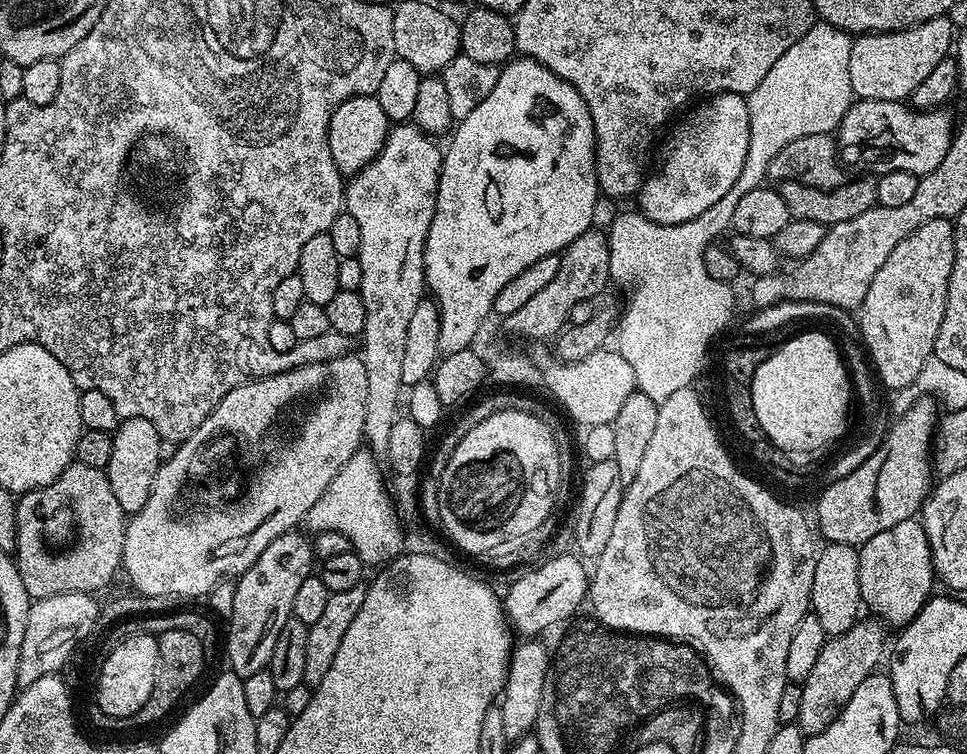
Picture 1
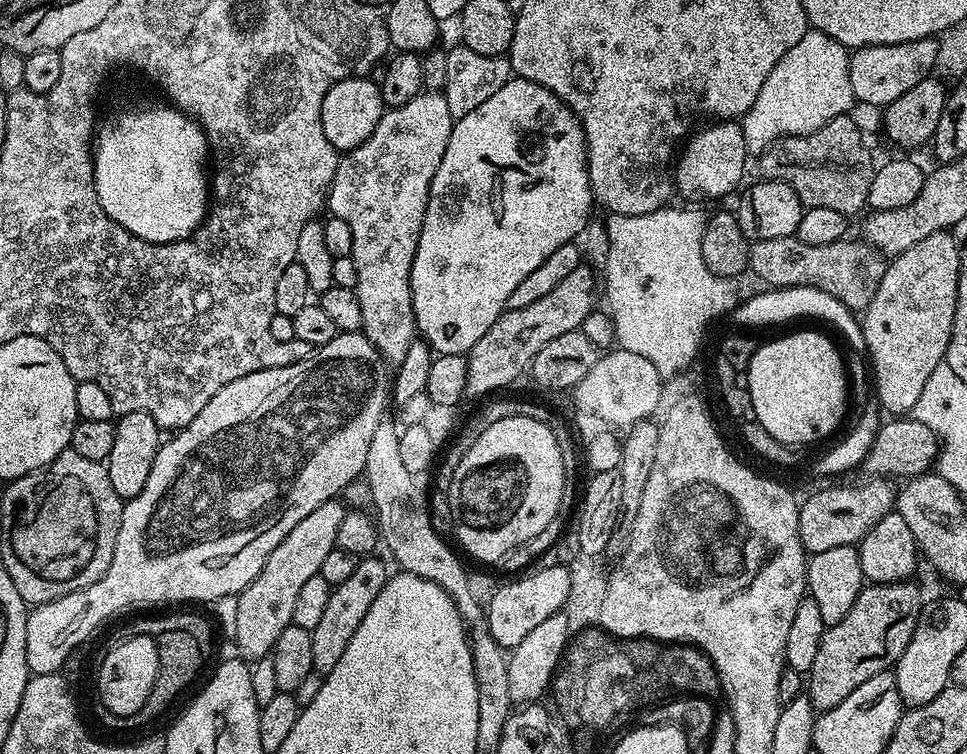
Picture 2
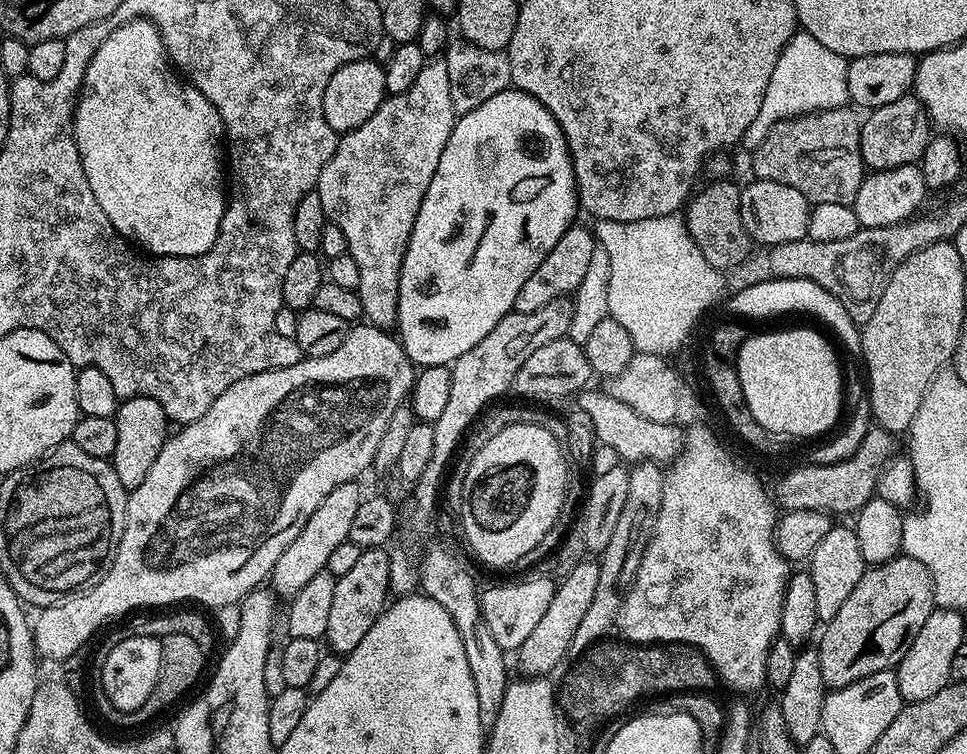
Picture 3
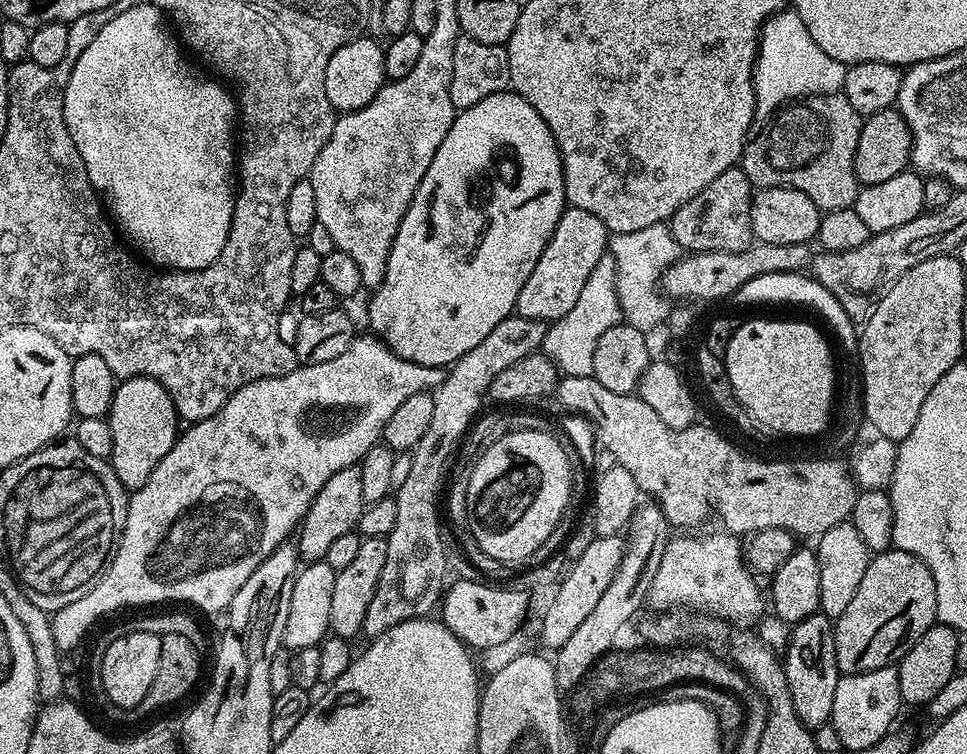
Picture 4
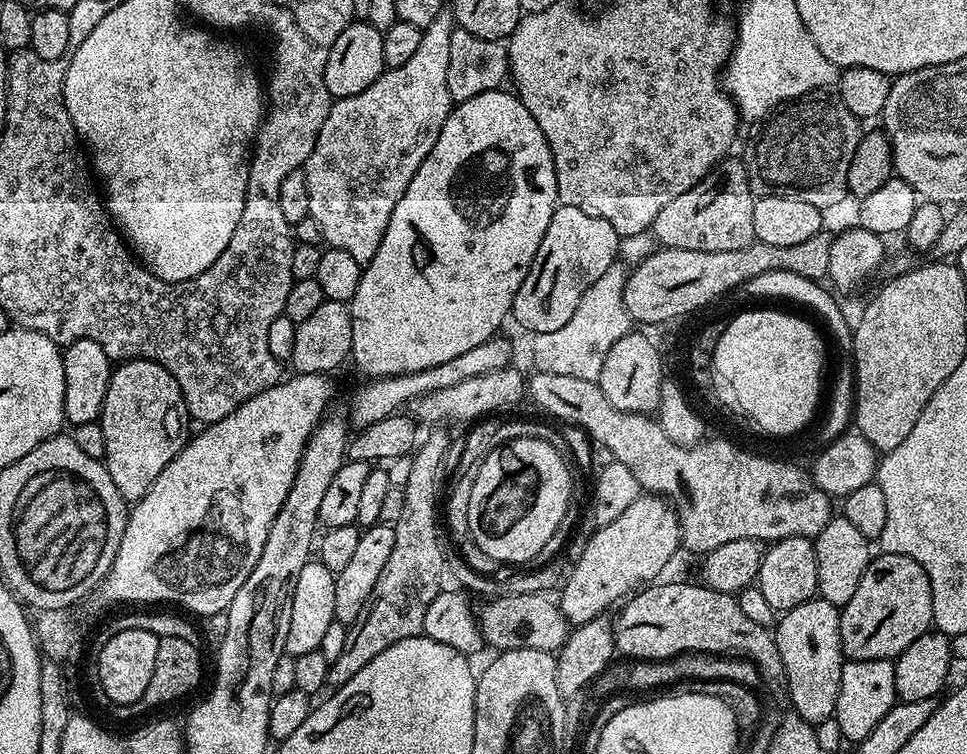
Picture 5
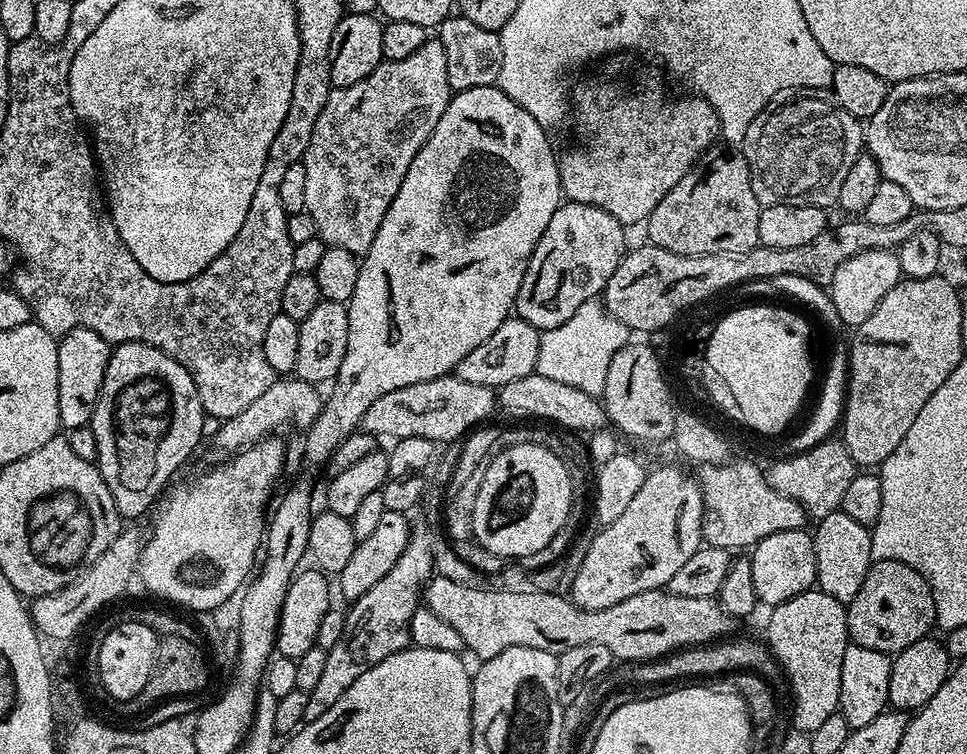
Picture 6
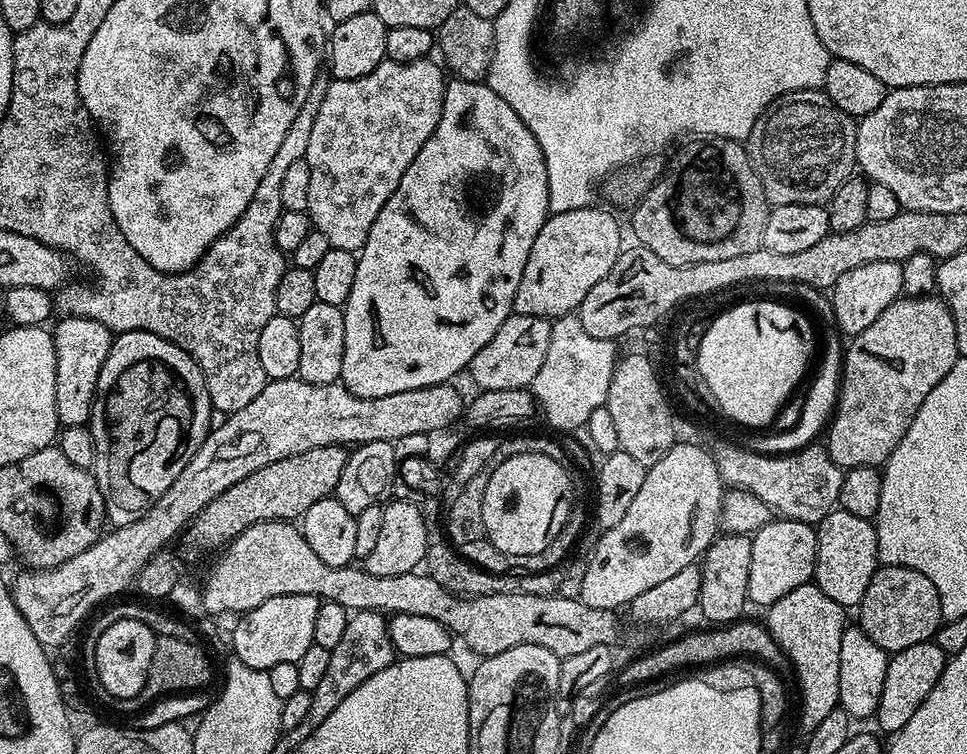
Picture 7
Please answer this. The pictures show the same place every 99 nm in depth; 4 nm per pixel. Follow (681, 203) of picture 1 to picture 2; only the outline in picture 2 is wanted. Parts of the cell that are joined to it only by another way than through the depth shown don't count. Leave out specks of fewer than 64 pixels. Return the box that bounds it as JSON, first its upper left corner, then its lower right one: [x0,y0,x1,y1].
[674,122,750,200]

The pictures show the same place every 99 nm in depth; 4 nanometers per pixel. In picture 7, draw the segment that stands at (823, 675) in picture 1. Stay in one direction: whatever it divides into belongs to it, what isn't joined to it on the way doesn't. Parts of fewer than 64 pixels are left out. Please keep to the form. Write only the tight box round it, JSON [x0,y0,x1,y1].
[858,564,942,654]

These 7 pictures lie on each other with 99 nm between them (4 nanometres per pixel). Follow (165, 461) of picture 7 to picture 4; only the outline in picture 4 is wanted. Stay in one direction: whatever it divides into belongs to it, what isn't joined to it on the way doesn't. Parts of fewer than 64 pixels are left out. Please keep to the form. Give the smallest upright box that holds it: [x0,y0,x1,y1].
[106,376,182,490]

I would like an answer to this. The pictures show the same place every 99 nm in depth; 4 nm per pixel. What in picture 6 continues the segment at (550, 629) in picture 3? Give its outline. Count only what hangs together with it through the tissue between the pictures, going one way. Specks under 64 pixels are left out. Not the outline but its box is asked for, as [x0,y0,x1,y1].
[570,468,704,610]

